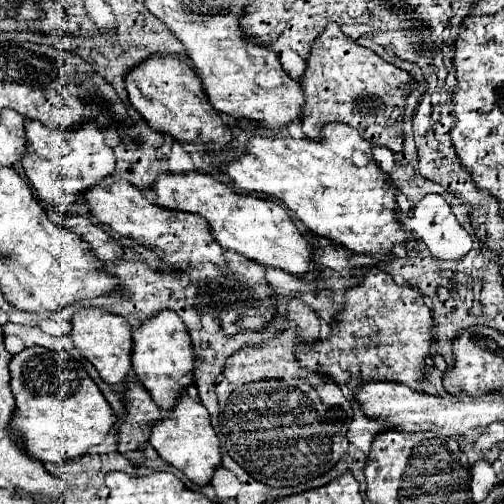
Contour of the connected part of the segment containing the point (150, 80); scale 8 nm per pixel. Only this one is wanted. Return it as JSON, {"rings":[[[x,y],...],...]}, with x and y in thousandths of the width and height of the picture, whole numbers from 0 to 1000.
{"rings":[[[304,105],[280,125],[272,125],[248,149],[244,161],[256,188],[256,204],[292,236],[292,244],[308,260],[335,264],[355,280],[383,284],[423,280],[435,288],[450,288],[462,276],[462,264],[450,256],[435,224],[415,208],[391,145],[375,133],[375,125],[363,113],[335,105]]]}

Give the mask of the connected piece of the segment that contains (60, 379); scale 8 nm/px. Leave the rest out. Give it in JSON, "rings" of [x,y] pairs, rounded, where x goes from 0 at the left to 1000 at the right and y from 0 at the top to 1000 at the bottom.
{"rings":[[[54,688],[18,716],[30,815],[18,839],[26,879],[81,919],[129,919],[200,879],[228,823],[165,724],[125,696]]]}

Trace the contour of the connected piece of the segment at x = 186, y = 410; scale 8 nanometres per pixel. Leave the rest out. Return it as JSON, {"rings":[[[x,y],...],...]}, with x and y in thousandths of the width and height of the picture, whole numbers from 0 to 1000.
{"rings":[[[359,776],[347,804],[343,804],[343,812],[335,812],[331,827],[304,843],[296,875],[304,879],[308,895],[327,915],[335,915],[343,927],[363,935],[391,962],[415,958],[423,931],[438,923],[435,871],[431,871],[431,859],[419,847],[415,819],[403,808],[403,800],[383,792],[371,776]]]}

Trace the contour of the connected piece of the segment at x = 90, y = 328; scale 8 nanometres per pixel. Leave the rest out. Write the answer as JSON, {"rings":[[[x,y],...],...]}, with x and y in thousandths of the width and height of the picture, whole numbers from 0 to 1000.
{"rings":[[[161,609],[141,629],[141,661],[137,673],[145,677],[149,692],[192,732],[200,752],[216,764],[244,760],[260,736],[256,724],[256,692],[260,692],[260,645],[248,629],[212,621],[196,609]]]}

